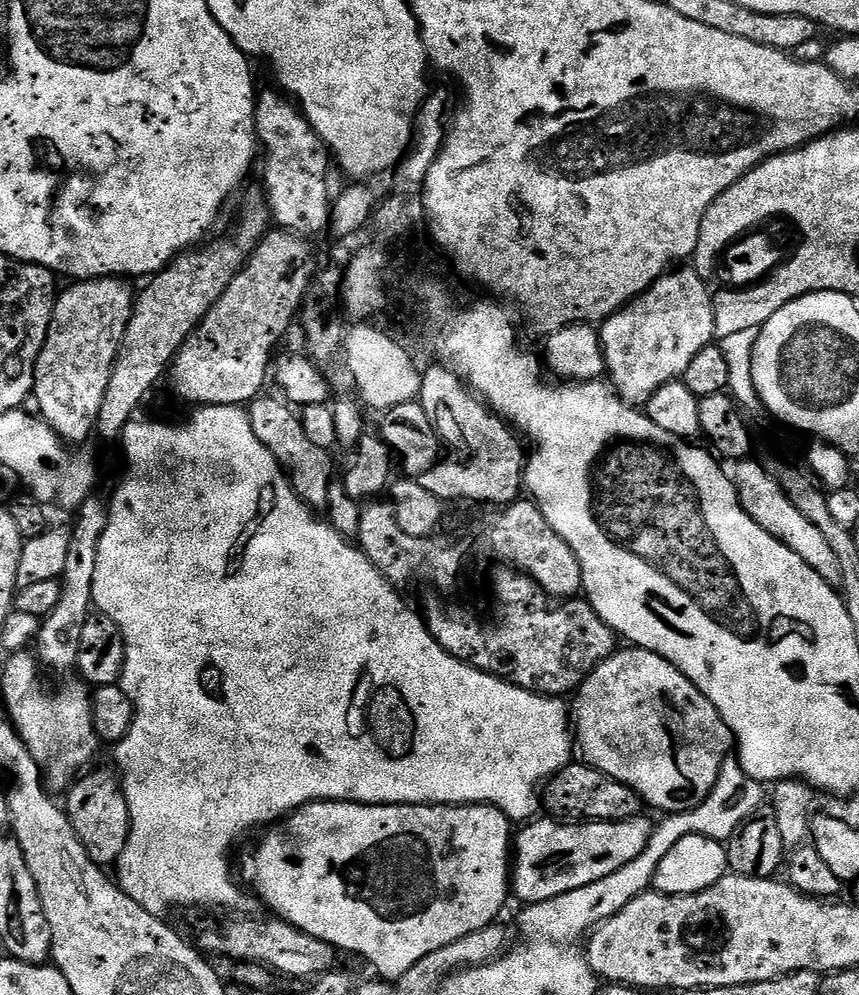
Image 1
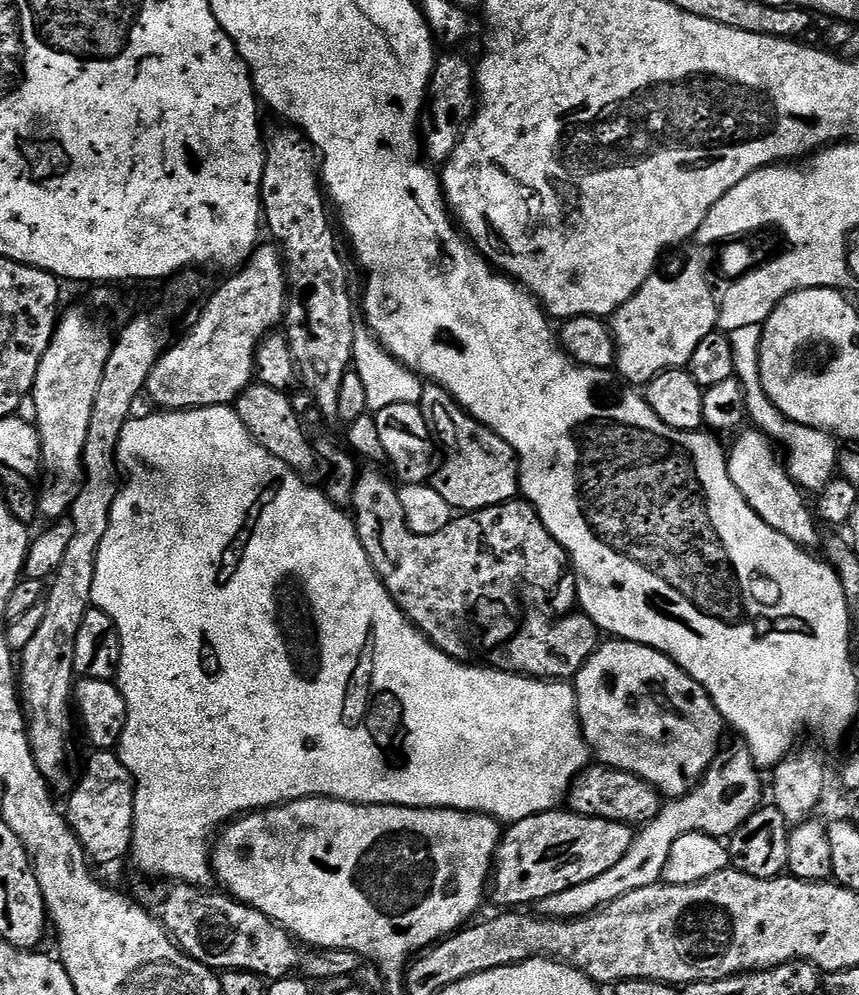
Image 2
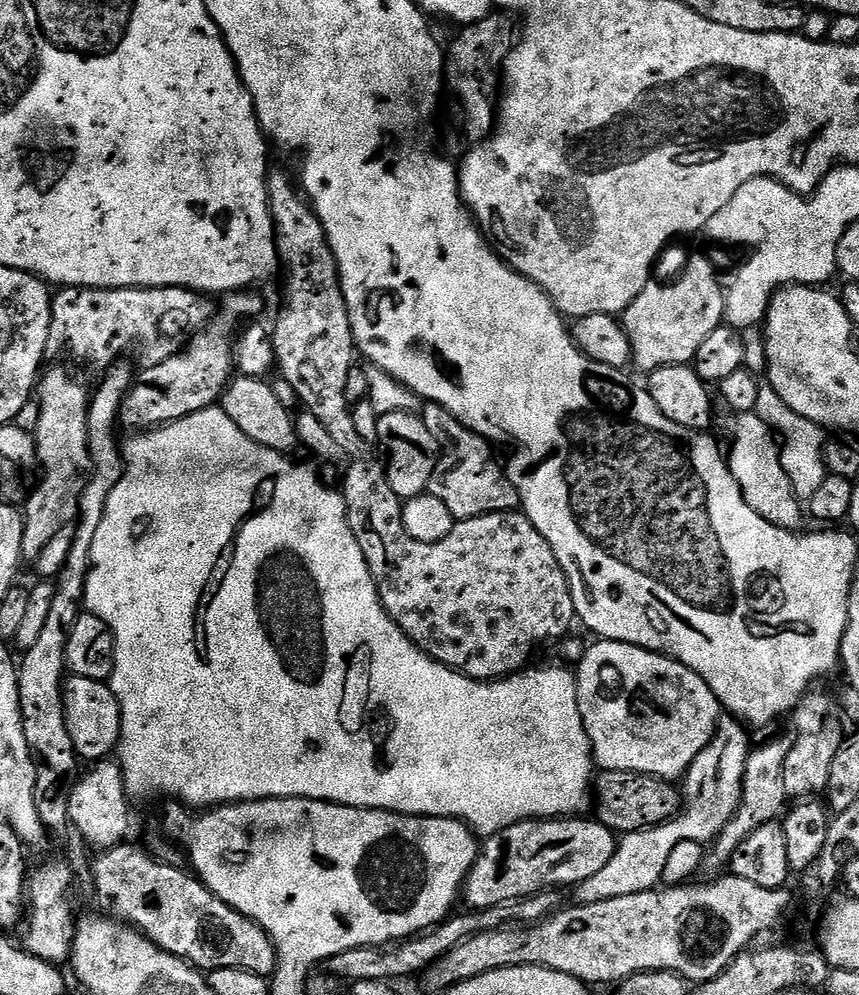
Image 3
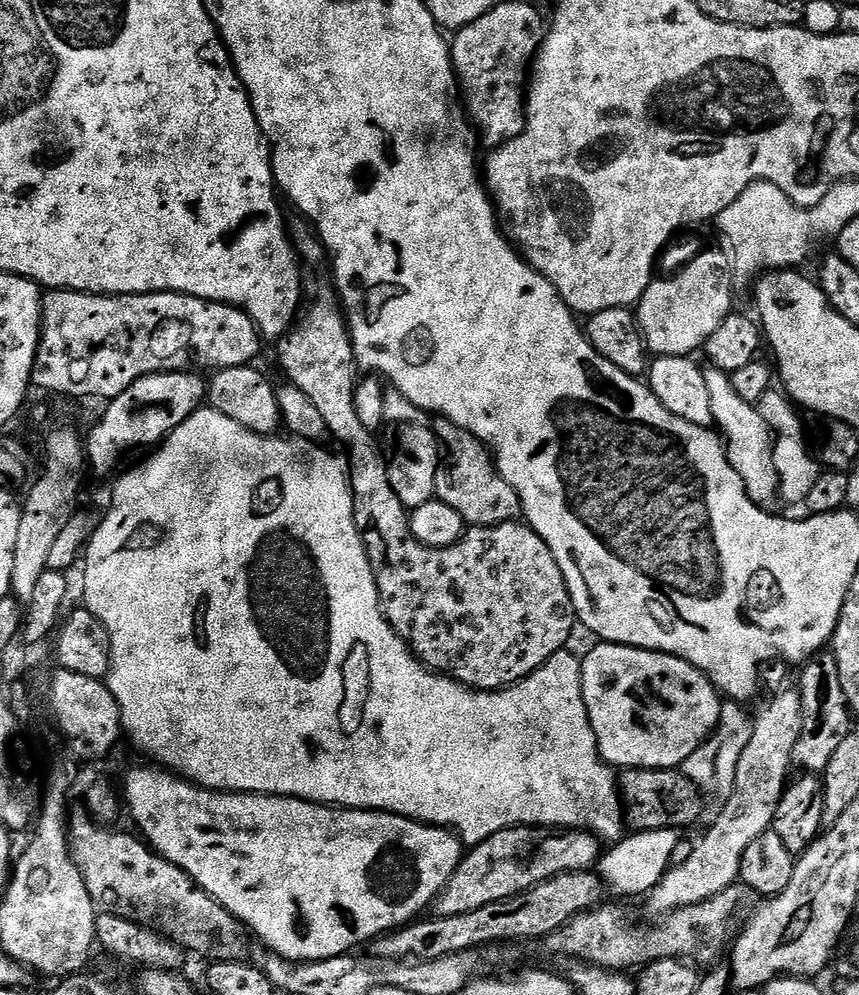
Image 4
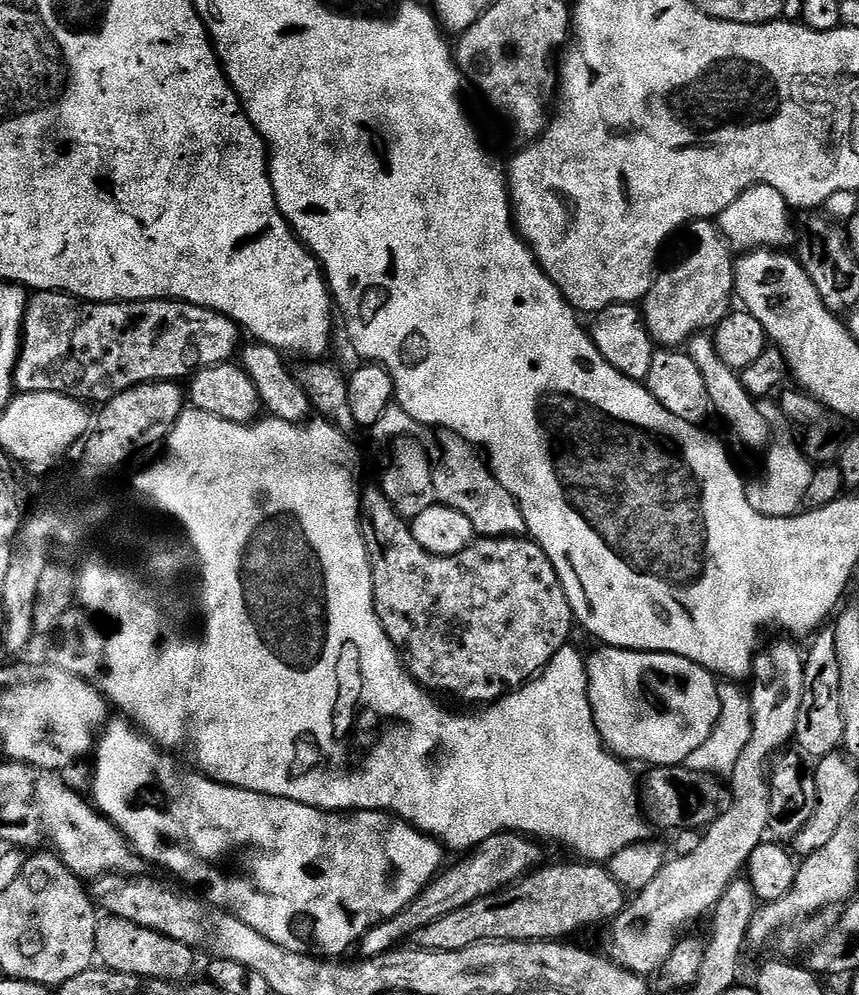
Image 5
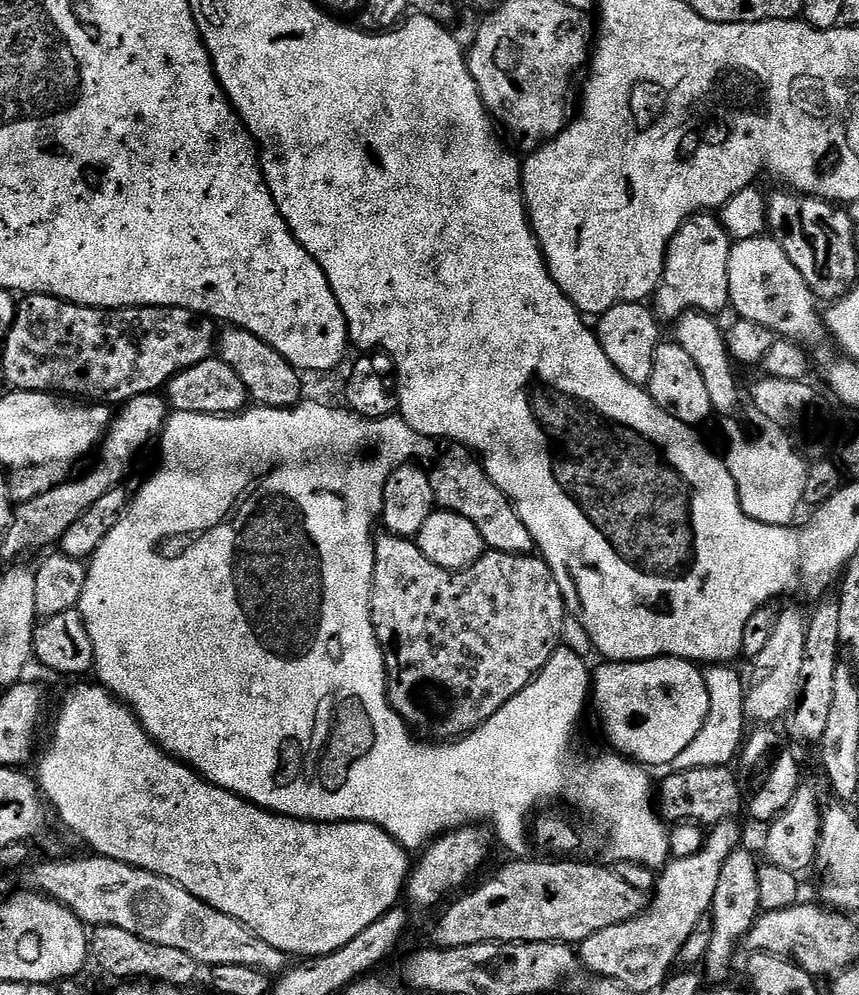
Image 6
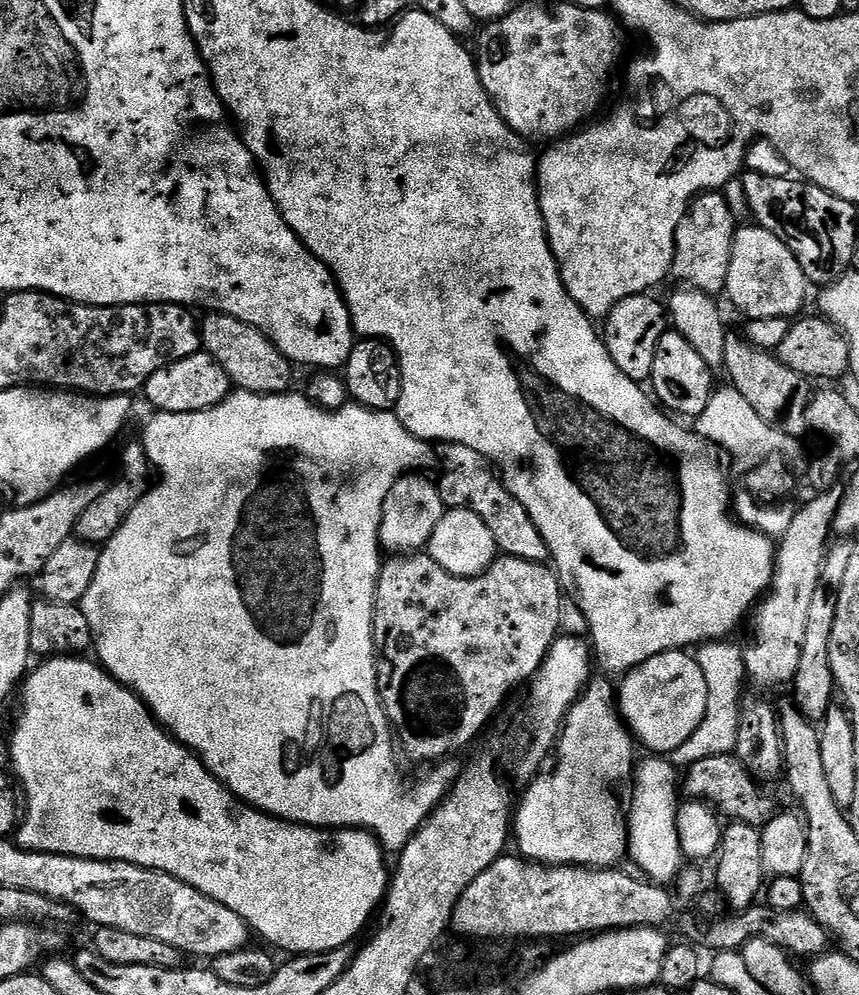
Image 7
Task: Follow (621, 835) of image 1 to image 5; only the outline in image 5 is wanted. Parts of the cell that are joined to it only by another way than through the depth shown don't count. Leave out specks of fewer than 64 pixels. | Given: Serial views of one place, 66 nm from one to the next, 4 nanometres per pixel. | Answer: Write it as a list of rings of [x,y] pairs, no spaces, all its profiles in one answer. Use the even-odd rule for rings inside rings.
[[[499,832],[496,836],[486,838],[486,842],[471,849],[449,872],[441,871],[420,893],[417,900],[410,902],[389,920],[374,925],[360,939],[359,955],[369,958],[391,952],[393,948],[401,947],[408,940],[411,941],[416,932],[430,926],[430,922],[438,918],[446,918],[446,914],[454,914],[454,910],[462,910],[462,906],[470,906],[478,902],[478,898],[486,898],[490,894],[500,892],[503,888],[510,887],[518,880],[523,880],[541,863],[540,852],[532,844],[535,843],[531,839],[515,832]]]

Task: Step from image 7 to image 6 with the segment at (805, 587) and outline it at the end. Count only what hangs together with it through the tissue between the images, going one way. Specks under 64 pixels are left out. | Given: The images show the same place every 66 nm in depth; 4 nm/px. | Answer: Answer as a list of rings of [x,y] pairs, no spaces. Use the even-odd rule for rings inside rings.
[[[788,608],[776,620],[776,625],[772,628],[772,633],[764,640],[764,645],[752,656],[752,661],[748,664],[748,669],[743,669],[742,690],[744,691],[744,714],[745,717],[752,716],[756,722],[776,722],[779,718],[787,717],[788,711],[792,709],[792,704],[796,700],[798,690],[798,674],[802,670],[802,650],[806,650],[806,627],[805,613],[800,613],[796,608]]]

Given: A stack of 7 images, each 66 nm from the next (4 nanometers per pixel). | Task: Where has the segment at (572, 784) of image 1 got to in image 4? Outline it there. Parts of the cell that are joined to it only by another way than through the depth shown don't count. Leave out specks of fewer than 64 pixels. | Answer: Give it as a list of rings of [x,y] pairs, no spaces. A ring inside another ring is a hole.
[[[625,768],[619,773],[618,787],[624,805],[624,818],[632,832],[663,828],[685,830],[699,818],[706,805],[698,785],[675,768]]]

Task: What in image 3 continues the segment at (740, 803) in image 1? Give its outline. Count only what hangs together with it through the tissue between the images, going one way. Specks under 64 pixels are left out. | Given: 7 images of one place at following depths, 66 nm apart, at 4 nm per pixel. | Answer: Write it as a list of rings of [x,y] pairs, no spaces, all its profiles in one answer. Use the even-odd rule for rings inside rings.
[[[728,714],[721,715],[720,726],[716,729],[716,736],[708,743],[706,750],[702,750],[702,754],[696,756],[683,777],[682,814],[675,816],[673,820],[666,821],[665,824],[659,824],[641,832],[630,832],[621,835],[616,845],[614,858],[610,858],[610,862],[606,862],[606,867],[598,870],[598,874],[594,874],[594,878],[586,878],[586,882],[575,885],[574,893],[576,892],[576,898],[574,900],[576,904],[596,904],[599,900],[622,898],[626,894],[651,892],[663,881],[666,861],[670,859],[674,846],[677,846],[678,843],[689,844],[690,842],[707,845],[709,842],[715,841],[726,826],[726,822],[730,822],[730,818],[734,818],[734,814],[740,805],[742,790],[744,789],[746,762],[750,751],[747,731],[749,732],[749,729],[741,721]]]

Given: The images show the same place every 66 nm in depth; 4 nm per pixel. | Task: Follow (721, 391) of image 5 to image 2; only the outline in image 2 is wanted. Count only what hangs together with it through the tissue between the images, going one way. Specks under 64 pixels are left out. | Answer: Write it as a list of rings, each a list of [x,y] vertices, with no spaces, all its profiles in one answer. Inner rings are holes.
[[[741,431],[735,437],[737,440],[733,442],[732,448],[730,444],[730,451],[727,453],[728,473],[734,486],[738,486],[742,498],[746,498],[754,514],[758,514],[758,518],[762,518],[766,526],[778,530],[778,534],[786,534],[786,538],[790,538],[802,548],[815,549],[815,544],[817,543],[817,547],[821,543],[822,535],[820,536],[819,530],[816,529],[818,520],[813,509],[808,509],[808,504],[804,501],[805,493],[788,475],[785,461],[781,453],[780,456],[776,453],[777,445],[772,437],[766,432],[751,431]]]

